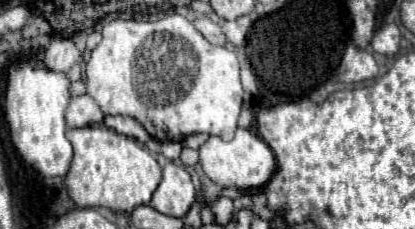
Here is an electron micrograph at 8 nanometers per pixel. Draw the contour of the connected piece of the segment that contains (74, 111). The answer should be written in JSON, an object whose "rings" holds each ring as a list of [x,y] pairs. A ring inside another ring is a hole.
{"rings":[[[80,95],[80,97],[74,97],[68,105],[66,125],[68,127],[86,127],[92,123],[102,123],[104,117],[106,117],[104,111],[90,95]]]}

